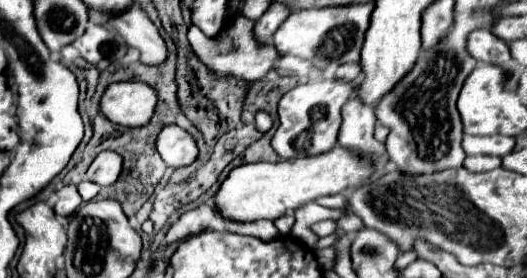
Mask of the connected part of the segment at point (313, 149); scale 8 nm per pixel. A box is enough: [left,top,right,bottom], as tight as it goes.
[271,79,357,159]

